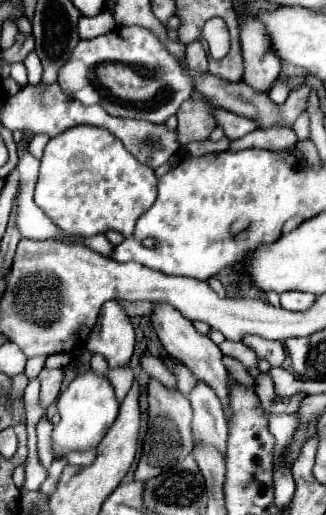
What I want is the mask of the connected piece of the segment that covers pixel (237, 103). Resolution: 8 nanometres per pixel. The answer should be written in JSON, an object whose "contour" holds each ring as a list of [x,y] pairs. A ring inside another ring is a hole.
{"contour":[[[190,71],[190,75],[192,75],[192,79],[194,79],[196,91],[198,91],[202,97],[206,97],[214,107],[222,107],[222,109],[228,109],[228,111],[232,111],[232,113],[236,113],[236,115],[244,115],[244,117],[256,119],[262,129],[266,129],[266,127],[270,127],[270,125],[274,125],[274,123],[292,127],[294,121],[296,121],[296,119],[306,111],[306,107],[308,107],[310,87],[306,87],[306,85],[294,89],[294,91],[288,95],[288,99],[286,99],[284,105],[274,105],[274,103],[268,99],[268,93],[258,93],[258,91],[254,93],[254,89],[250,89],[244,81],[240,81],[240,83],[230,83],[230,81],[222,81],[222,79],[218,79],[218,77],[212,77],[210,73],[206,73],[206,75],[196,75],[196,73]]]}

